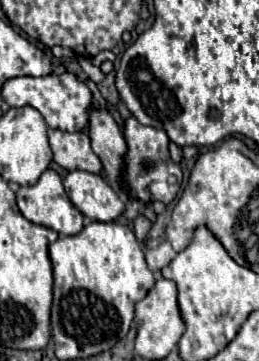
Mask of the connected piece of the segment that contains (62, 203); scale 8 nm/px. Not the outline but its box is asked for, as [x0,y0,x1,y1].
[16,169,84,235]

